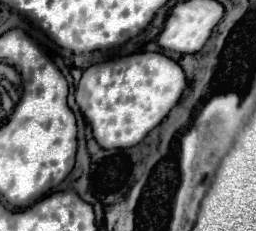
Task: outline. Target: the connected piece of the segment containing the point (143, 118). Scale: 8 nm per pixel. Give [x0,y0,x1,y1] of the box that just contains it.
[76,53,186,149]

